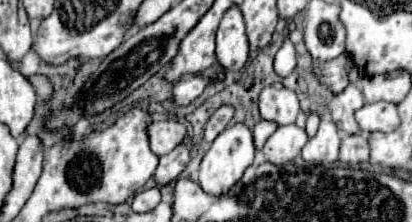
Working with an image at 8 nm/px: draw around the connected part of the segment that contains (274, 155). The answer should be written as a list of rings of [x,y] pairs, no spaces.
[[[295,124],[279,126],[275,130],[275,134],[263,146],[263,154],[265,154],[267,162],[283,166],[283,164],[293,162],[301,154],[305,144],[307,144],[305,130],[297,128]]]

